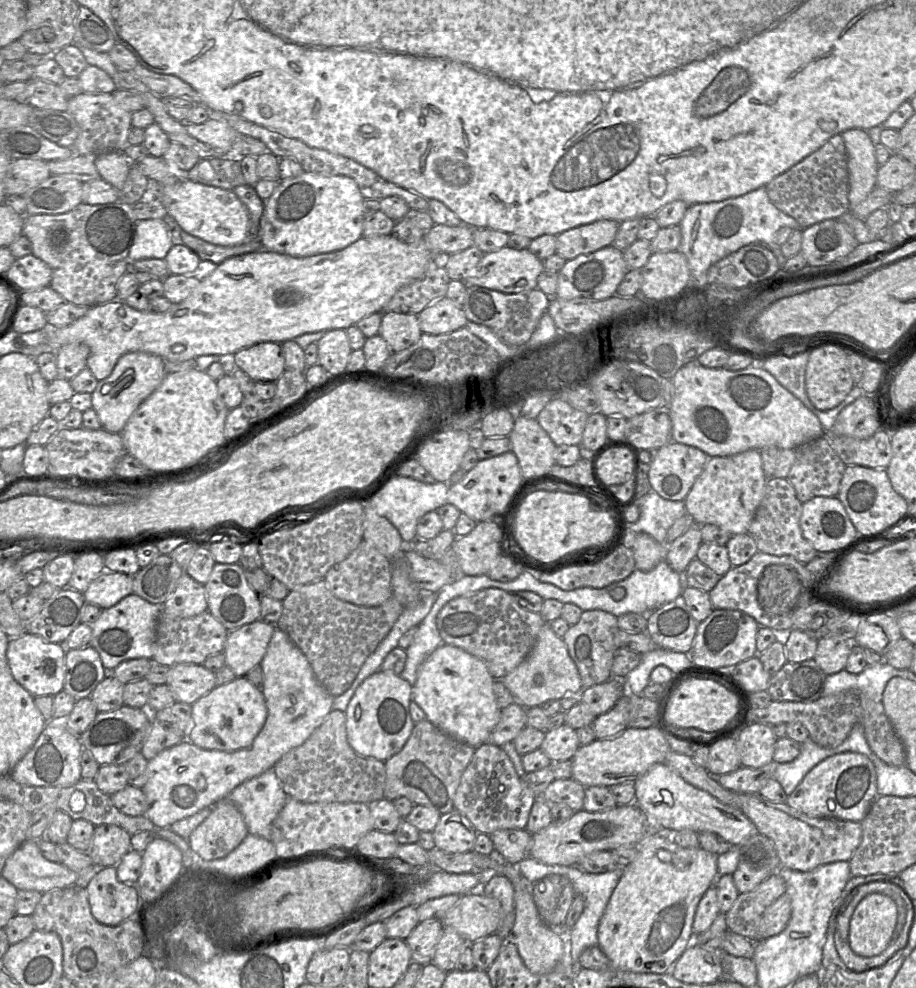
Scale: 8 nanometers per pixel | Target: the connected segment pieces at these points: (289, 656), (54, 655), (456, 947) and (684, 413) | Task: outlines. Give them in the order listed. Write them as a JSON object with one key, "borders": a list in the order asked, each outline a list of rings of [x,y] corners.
{"borders":[[[[276,625],[260,665],[264,676],[261,690],[267,706],[267,719],[249,747],[236,751],[206,750],[194,745],[188,739],[184,739],[179,744],[161,751],[148,761],[146,782],[141,788],[146,797],[144,815],[157,827],[170,827],[174,822],[226,799],[243,782],[273,768],[285,754],[302,745],[333,710],[334,696],[319,683],[303,652]]],[[[25,632],[10,639],[6,654],[14,679],[34,697],[38,697],[54,696],[64,689],[66,651],[62,644],[46,642],[39,635]]],[[[444,927],[431,962],[445,972],[455,970],[461,953],[468,945],[471,944],[454,928]]],[[[689,362],[677,371],[672,381],[675,387],[670,405],[672,441],[696,447],[709,457],[732,456],[768,446],[776,446],[781,450],[797,449],[826,435],[817,416],[759,365],[730,371]]]]}

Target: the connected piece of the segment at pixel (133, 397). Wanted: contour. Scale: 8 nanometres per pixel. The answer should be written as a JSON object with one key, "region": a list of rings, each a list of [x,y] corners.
{"region":[[[129,352],[116,362],[111,374],[99,380],[91,393],[92,408],[95,410],[101,427],[111,433],[120,433],[129,418],[161,384],[166,375],[165,360],[148,352]]]}

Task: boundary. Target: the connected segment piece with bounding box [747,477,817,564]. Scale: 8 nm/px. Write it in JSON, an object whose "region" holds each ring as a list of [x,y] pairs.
{"region":[[[787,478],[767,479],[764,496],[747,532],[754,539],[758,551],[771,555],[789,555],[802,564],[808,563],[815,557],[817,551],[803,537],[800,528],[802,504]]]}

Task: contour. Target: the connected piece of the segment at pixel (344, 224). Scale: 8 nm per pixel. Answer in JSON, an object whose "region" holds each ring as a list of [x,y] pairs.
{"region":[[[304,172],[297,177],[280,180],[264,203],[259,229],[262,248],[294,257],[342,250],[363,236],[364,199],[356,181],[349,176]]]}

